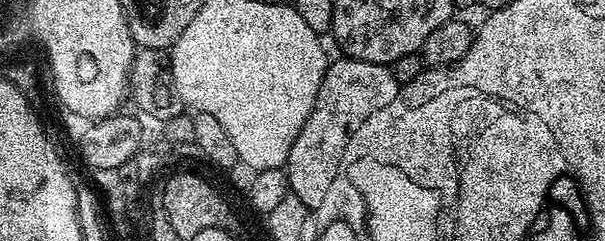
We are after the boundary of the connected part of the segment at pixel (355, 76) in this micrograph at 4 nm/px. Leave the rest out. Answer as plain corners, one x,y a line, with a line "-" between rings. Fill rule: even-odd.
351,58
333,59
322,78
322,86
318,86
318,98
314,102
314,110
310,110
310,118
306,118
306,126
294,138
294,146
290,146
290,154
286,171
290,192
298,196
309,210
319,210
322,201
329,192
329,183
342,162
342,149
345,139
352,135
382,106
394,102
401,85
397,84
391,67
386,64
362,62

